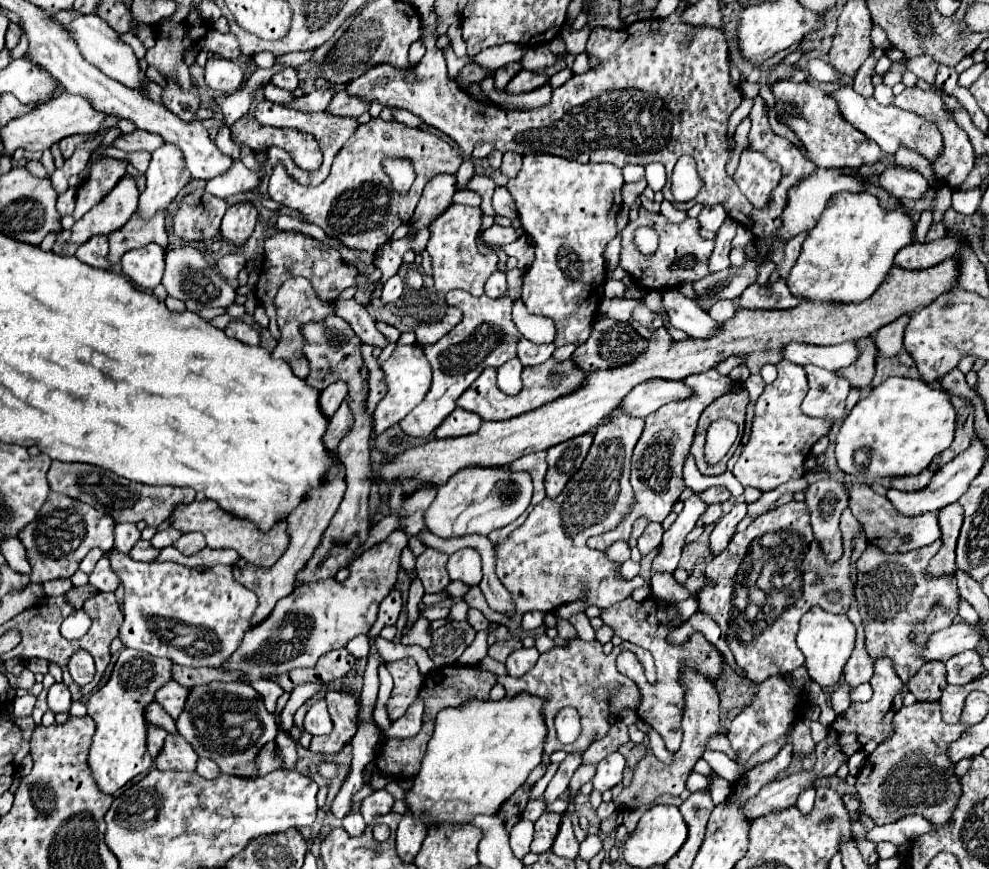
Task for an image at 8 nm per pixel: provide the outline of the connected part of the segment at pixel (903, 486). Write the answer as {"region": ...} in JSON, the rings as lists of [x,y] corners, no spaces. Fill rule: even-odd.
{"region":[[[924,469],[916,477],[894,477],[890,481],[892,481],[894,489],[898,489],[898,491],[920,491],[920,489],[926,489],[926,485],[930,483],[932,475],[934,475],[934,471]]]}

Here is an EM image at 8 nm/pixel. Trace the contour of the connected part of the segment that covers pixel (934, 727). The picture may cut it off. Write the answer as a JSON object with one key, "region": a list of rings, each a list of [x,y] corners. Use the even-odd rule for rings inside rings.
{"region":[[[916,701],[894,715],[896,733],[878,745],[864,761],[856,777],[860,795],[860,813],[866,813],[876,825],[888,825],[904,815],[922,815],[932,823],[946,823],[960,797],[960,779],[954,777],[954,765],[946,757],[948,745],[958,739],[956,725],[942,721],[938,701]]]}

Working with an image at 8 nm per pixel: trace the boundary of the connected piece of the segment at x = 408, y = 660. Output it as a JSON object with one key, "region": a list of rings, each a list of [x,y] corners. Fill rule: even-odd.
{"region":[[[404,657],[392,663],[386,661],[386,669],[394,677],[394,689],[386,703],[386,711],[388,719],[396,721],[406,713],[410,703],[418,697],[418,691],[422,689],[424,683],[424,675],[418,671],[418,665],[412,657]]]}

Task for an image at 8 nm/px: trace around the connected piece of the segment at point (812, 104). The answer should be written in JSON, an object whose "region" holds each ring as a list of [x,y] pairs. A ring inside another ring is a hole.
{"region":[[[780,81],[774,83],[770,89],[776,101],[794,107],[792,111],[786,111],[782,115],[780,123],[786,125],[790,131],[794,131],[796,139],[806,149],[808,157],[814,159],[814,165],[860,169],[862,165],[874,165],[876,159],[884,157],[884,153],[876,147],[874,141],[858,133],[858,129],[854,129],[850,123],[842,121],[842,113],[838,113],[838,105],[834,105],[834,99],[826,95],[822,89],[808,83],[794,83],[794,81]]]}

